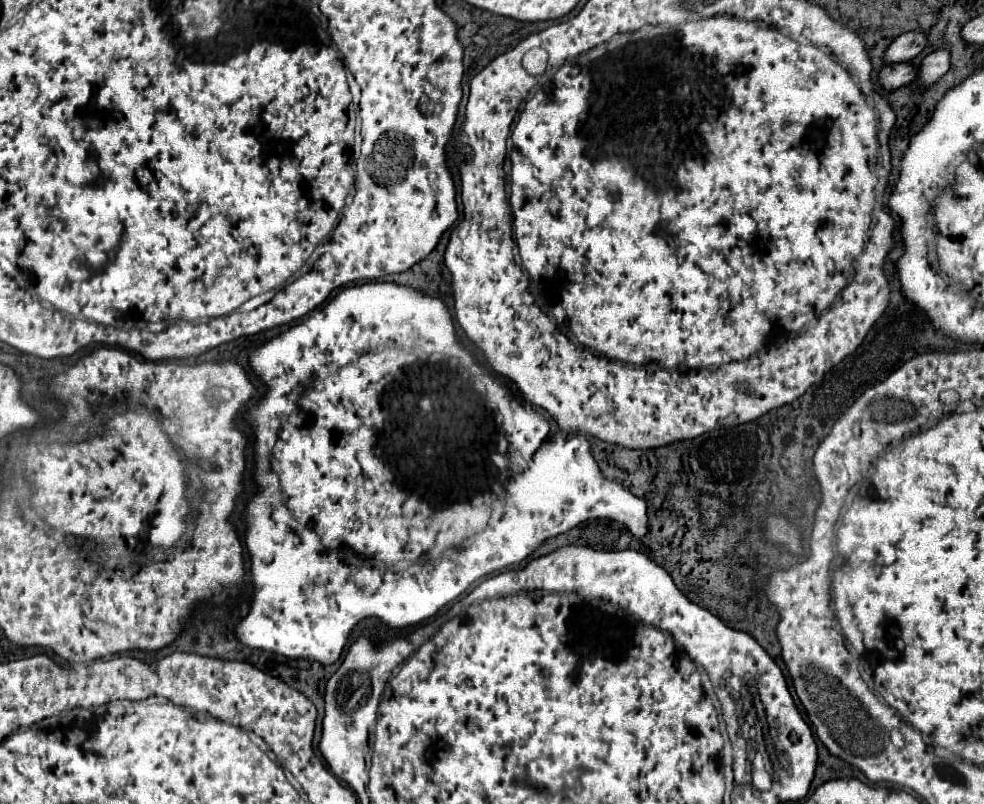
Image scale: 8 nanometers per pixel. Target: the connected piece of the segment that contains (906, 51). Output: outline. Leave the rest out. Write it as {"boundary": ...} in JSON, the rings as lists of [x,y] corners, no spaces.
{"boundary":[[[909,31],[899,35],[889,49],[885,51],[885,63],[901,63],[901,61],[913,61],[929,43],[927,35],[921,31]]]}

